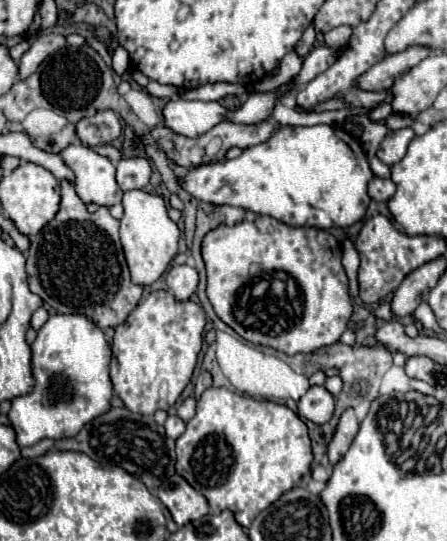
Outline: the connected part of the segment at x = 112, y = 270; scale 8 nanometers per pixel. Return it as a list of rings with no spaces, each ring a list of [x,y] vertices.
[[[67,180],[61,182],[61,208],[57,216],[29,240],[29,288],[57,312],[83,314],[99,328],[115,328],[125,322],[129,312],[141,300],[143,286],[131,282],[119,242],[119,220],[115,220],[107,208],[99,208],[95,214],[89,214],[73,184]]]

